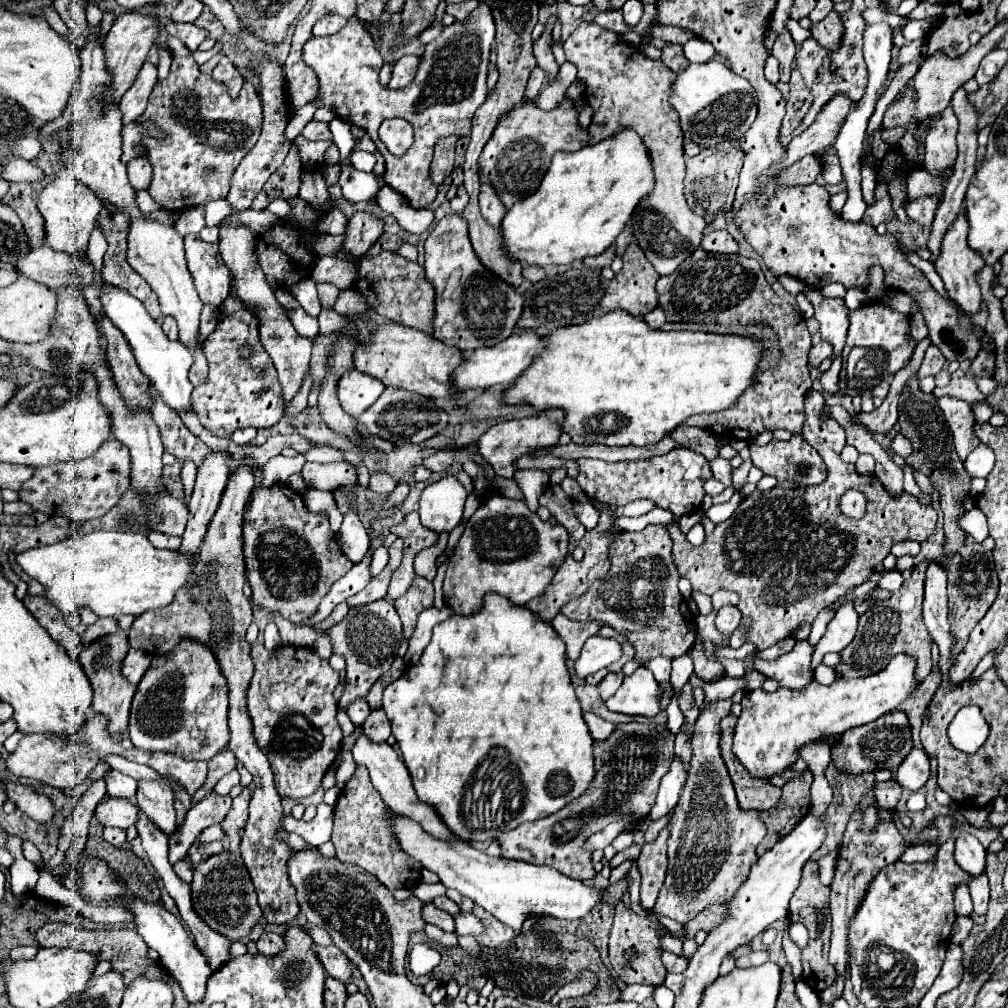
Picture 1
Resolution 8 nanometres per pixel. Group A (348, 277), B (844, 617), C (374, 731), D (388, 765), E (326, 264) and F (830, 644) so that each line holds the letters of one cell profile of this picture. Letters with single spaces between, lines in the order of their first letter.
A E
B F
C
D

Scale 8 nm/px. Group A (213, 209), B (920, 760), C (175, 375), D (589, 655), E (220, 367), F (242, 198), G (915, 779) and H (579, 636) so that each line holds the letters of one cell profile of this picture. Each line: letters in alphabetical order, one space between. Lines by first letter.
A
B G
C
D
E
F
H

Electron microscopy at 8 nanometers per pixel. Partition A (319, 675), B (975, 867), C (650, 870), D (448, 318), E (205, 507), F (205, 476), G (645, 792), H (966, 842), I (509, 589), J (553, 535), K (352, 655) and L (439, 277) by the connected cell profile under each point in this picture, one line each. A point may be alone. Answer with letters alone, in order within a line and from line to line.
A
B H
C
D L
E F
G
I J
K

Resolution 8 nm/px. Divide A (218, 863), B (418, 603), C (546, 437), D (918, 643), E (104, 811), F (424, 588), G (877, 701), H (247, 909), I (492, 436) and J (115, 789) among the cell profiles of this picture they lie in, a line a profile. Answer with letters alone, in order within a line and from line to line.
A H
B F
C I
D
E
G
J

